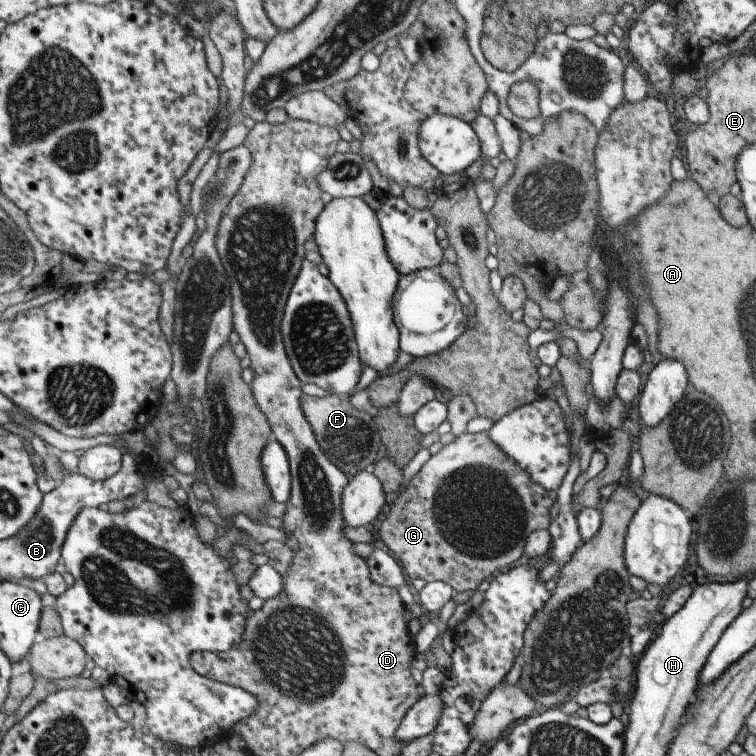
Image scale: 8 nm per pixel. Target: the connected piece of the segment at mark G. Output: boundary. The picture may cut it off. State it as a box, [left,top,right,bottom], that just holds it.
[378,430,556,593]

